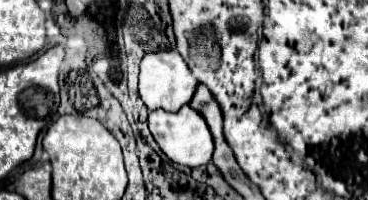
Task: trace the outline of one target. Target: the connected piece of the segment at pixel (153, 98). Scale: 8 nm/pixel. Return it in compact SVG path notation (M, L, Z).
M169 49L169 51L157 51L149 53L141 61L141 73L139 73L139 93L143 103L153 111L153 109L163 109L163 111L179 111L183 105L191 101L195 95L199 81L193 77L191 69L179 55L179 51Z

